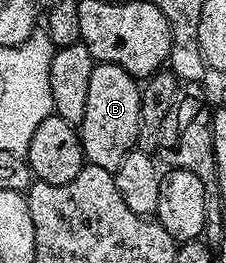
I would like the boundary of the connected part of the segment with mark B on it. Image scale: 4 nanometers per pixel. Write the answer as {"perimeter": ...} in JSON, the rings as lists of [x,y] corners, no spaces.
{"perimeter":[[[107,62],[94,65],[92,77],[88,80],[88,104],[84,104],[84,120],[80,123],[82,152],[89,165],[99,166],[111,172],[120,168],[120,160],[124,160],[124,156],[128,156],[128,152],[135,149],[138,140],[141,103],[142,92],[139,83],[128,72],[124,72],[124,68]]]}

